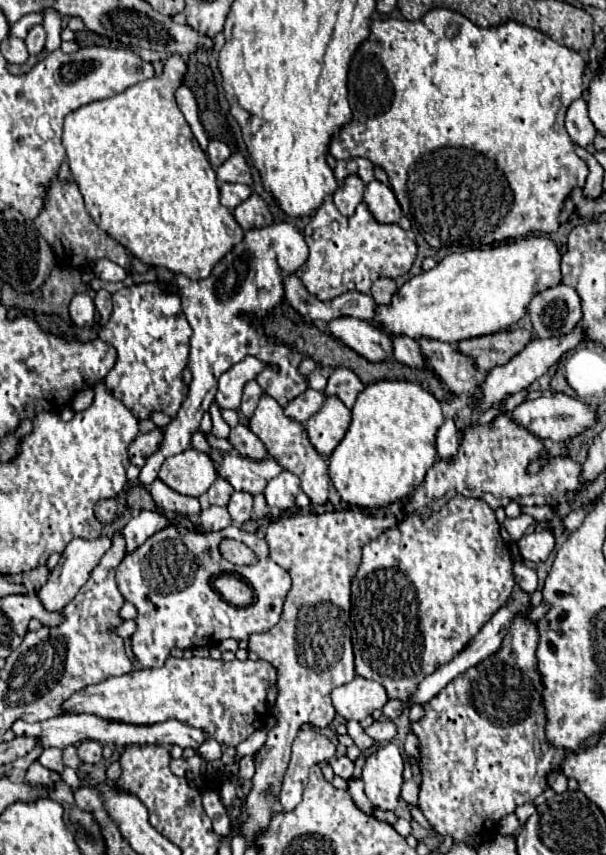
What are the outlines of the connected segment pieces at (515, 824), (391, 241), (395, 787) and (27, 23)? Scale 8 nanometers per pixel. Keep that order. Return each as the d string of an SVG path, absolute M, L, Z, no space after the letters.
M509 815L509 817L501 819L501 825L499 825L501 835L511 835L511 833L517 833L519 829L521 829L521 823L515 815Z
M325 199L305 227L305 241L309 245L309 259L297 275L319 301L331 301L349 291L367 295L377 279L397 279L409 273L417 257L415 233L401 229L397 223L385 225L375 221L365 203L357 207L355 215L345 217L335 209L331 199Z
M395 743L379 745L377 751L365 759L363 783L365 783L367 797L371 799L371 803L377 809L393 811L397 807L397 799L399 799L399 791L401 791L401 783L403 783L403 755Z
M31 13L31 15L25 15L25 17L21 17L13 27L11 27L11 37L19 37L19 39L25 39L27 37L27 31L33 27L33 25L37 25L37 23L41 23L41 15L39 13Z

